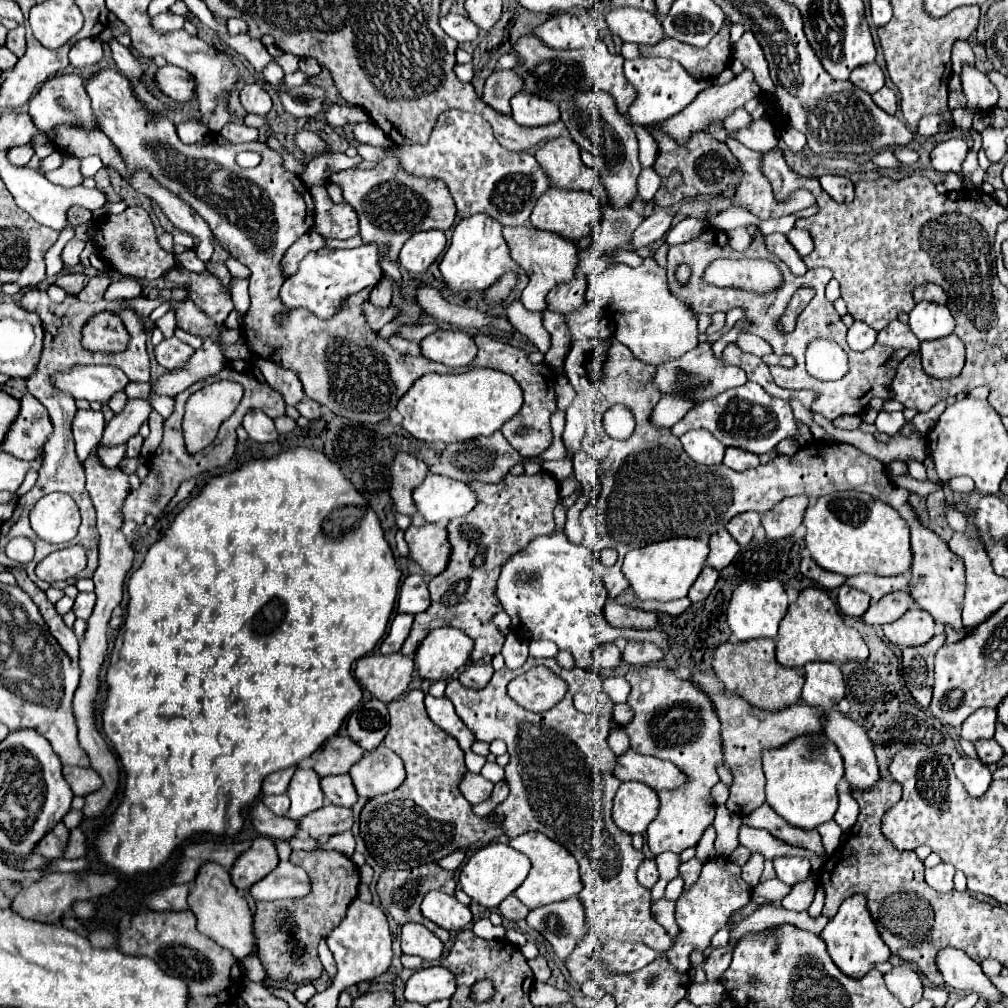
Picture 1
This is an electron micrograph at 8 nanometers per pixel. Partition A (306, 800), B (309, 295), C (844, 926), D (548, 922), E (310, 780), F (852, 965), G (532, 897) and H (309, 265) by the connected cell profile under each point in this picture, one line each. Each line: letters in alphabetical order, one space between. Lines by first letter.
A E
B H
C F
D
G

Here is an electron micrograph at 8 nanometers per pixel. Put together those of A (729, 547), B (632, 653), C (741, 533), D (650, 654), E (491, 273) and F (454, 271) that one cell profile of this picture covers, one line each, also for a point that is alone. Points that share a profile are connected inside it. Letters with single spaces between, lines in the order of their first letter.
A
B D
C
E F

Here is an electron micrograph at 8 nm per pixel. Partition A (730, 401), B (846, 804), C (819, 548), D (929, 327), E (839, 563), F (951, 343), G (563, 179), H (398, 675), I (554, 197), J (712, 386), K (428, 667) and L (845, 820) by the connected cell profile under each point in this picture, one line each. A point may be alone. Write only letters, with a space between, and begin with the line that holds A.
A
B L
C E
D
F
G
H
I
J
K

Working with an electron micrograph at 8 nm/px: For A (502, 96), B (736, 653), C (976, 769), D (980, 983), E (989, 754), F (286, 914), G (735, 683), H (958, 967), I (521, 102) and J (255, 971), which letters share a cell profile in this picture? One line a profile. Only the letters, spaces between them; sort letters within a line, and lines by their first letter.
A
B G
C
D H
E
F
I
J

